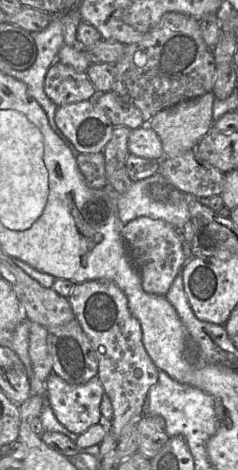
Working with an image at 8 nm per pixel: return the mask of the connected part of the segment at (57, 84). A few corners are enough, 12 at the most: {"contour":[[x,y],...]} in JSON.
{"contour":[[55,61],[44,91],[57,106],[95,99],[85,72]]}

